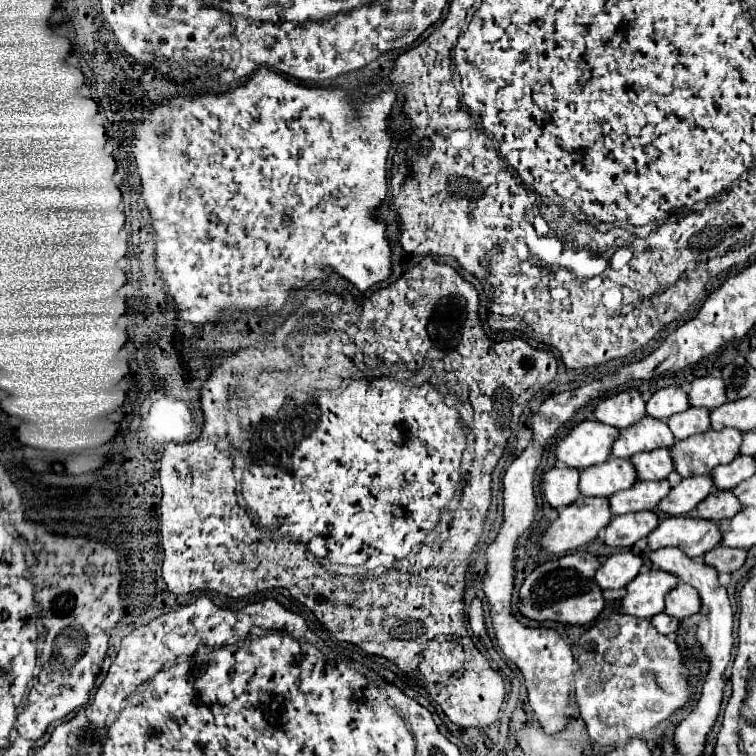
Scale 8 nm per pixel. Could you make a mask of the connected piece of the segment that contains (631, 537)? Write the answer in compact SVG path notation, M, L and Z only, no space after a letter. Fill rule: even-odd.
M650 510L614 516L610 520L610 524L604 528L602 540L608 546L626 548L626 546L632 546L634 542L638 542L640 538L646 538L656 526L658 526L658 516Z

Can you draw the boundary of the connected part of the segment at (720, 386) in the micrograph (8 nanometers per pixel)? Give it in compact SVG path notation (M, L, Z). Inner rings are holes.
M716 376L696 378L690 384L688 396L690 396L690 406L702 406L702 408L714 410L726 402L724 382L722 382L722 378L716 378Z

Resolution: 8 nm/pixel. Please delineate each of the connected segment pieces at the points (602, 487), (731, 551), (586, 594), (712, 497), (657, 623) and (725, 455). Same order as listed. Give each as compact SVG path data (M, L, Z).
M608 458L602 464L590 466L580 472L580 494L582 496L604 496L610 498L612 494L634 486L636 470L630 460Z
M716 546L708 554L704 554L702 560L704 560L704 564L716 568L718 572L734 572L734 570L738 570L744 564L746 552L744 550L736 550L736 548Z
M588 552L566 554L556 560L548 560L534 568L534 572L520 586L520 614L528 620L552 620L562 624L590 624L604 608L602 590L594 582L594 574L600 560Z
M714 488L708 494L708 498L704 498L700 502L700 506L696 506L696 512L698 512L698 518L720 522L720 520L732 518L740 508L742 508L742 504L734 498L732 492Z
M666 612L656 614L650 622L652 622L652 626L656 628L656 632L658 632L658 634L664 634L664 636L674 634L674 632L678 630L678 626L680 626L680 622L678 622L676 618L670 618Z
M734 428L706 430L704 434L690 436L674 442L670 450L674 468L682 478L696 474L710 474L714 466L728 464L738 456L742 444L742 432Z

